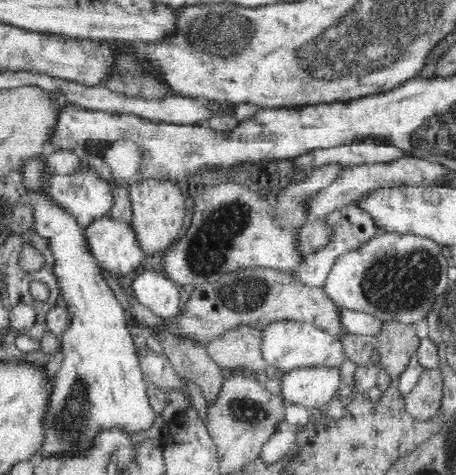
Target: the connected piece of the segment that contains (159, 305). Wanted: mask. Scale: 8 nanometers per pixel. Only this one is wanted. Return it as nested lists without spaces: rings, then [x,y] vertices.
[[[139,269],[132,290],[134,296],[140,305],[148,307],[156,316],[170,318],[179,311],[180,307],[180,290],[176,282],[172,281],[166,273],[158,270]]]

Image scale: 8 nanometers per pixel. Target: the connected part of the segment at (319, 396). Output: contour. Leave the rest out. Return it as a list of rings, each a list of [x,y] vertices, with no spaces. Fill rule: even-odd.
[[[295,368],[283,373],[277,373],[282,380],[280,396],[286,405],[300,405],[311,411],[321,408],[334,399],[340,384],[340,369],[328,368]]]

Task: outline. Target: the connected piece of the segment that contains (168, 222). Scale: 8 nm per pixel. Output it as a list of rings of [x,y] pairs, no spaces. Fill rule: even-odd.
[[[144,178],[134,182],[129,189],[132,205],[132,228],[146,257],[167,250],[180,234],[186,214],[184,194],[174,181]]]

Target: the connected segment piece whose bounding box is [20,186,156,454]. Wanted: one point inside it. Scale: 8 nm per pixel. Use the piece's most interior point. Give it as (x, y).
(99, 383)

